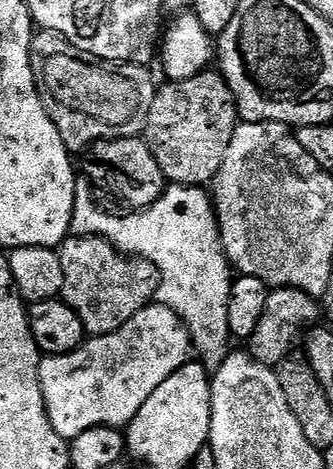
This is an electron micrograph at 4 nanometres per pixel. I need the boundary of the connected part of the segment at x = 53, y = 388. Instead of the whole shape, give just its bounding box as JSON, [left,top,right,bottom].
[39,303,192,439]

